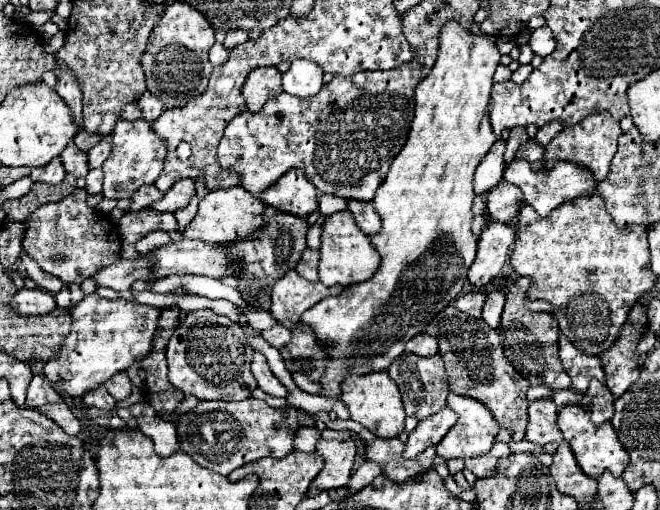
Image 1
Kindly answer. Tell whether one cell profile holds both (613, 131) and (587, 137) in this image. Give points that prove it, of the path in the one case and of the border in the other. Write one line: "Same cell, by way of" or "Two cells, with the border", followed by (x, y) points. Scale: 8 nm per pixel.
Same cell, by way of (598, 133)

